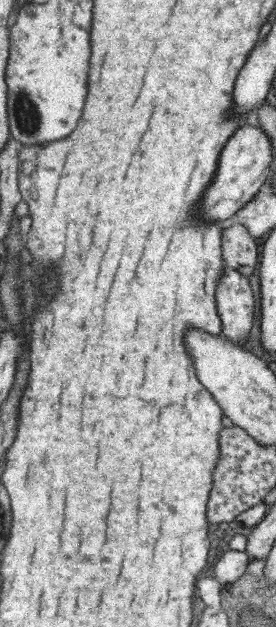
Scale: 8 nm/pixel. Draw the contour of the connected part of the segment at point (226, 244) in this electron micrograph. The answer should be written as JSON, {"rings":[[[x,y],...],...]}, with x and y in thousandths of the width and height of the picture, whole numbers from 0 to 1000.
{"rings":[[[826,354],[808,378],[804,405],[815,424],[884,443],[920,437],[942,415],[924,381],[862,356]]]}

